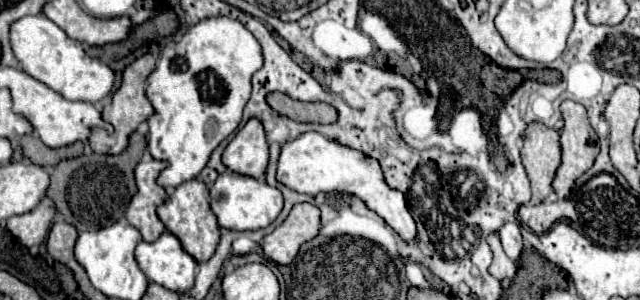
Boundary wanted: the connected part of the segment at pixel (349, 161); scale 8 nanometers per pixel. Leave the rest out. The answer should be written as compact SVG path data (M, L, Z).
M316 131L302 133L282 147L276 181L280 181L282 185L288 185L290 189L296 189L298 193L306 193L312 197L316 197L318 193L354 195L360 201L364 201L370 211L378 213L404 241L414 241L418 235L416 221L408 209L406 195L398 189L392 189L386 183L380 161L352 147L330 141Z

